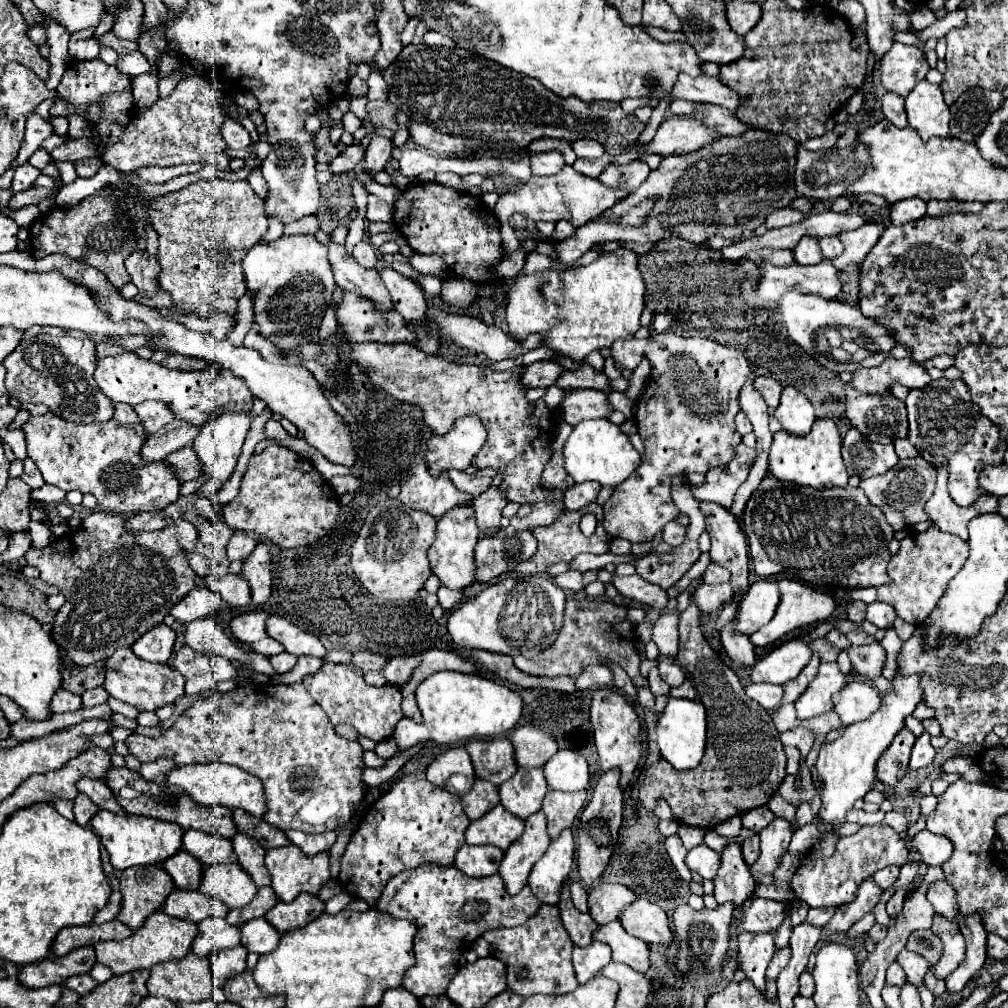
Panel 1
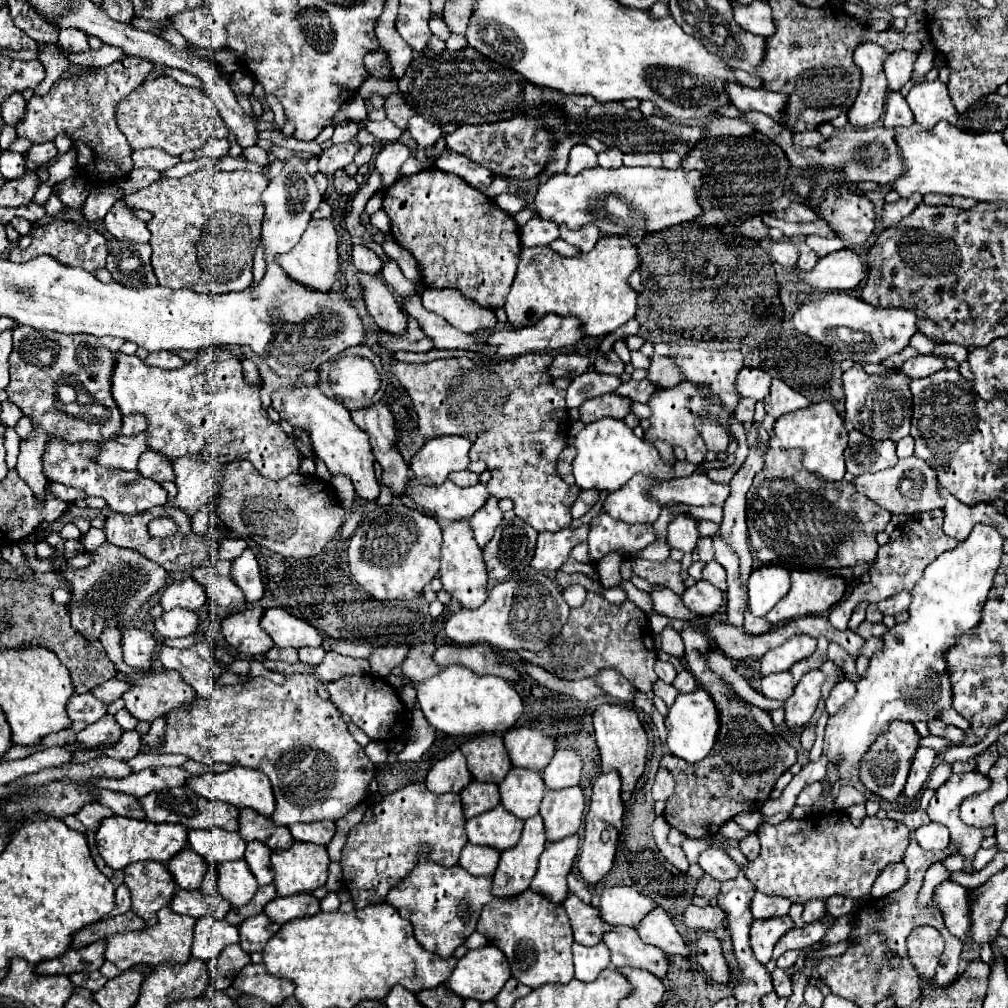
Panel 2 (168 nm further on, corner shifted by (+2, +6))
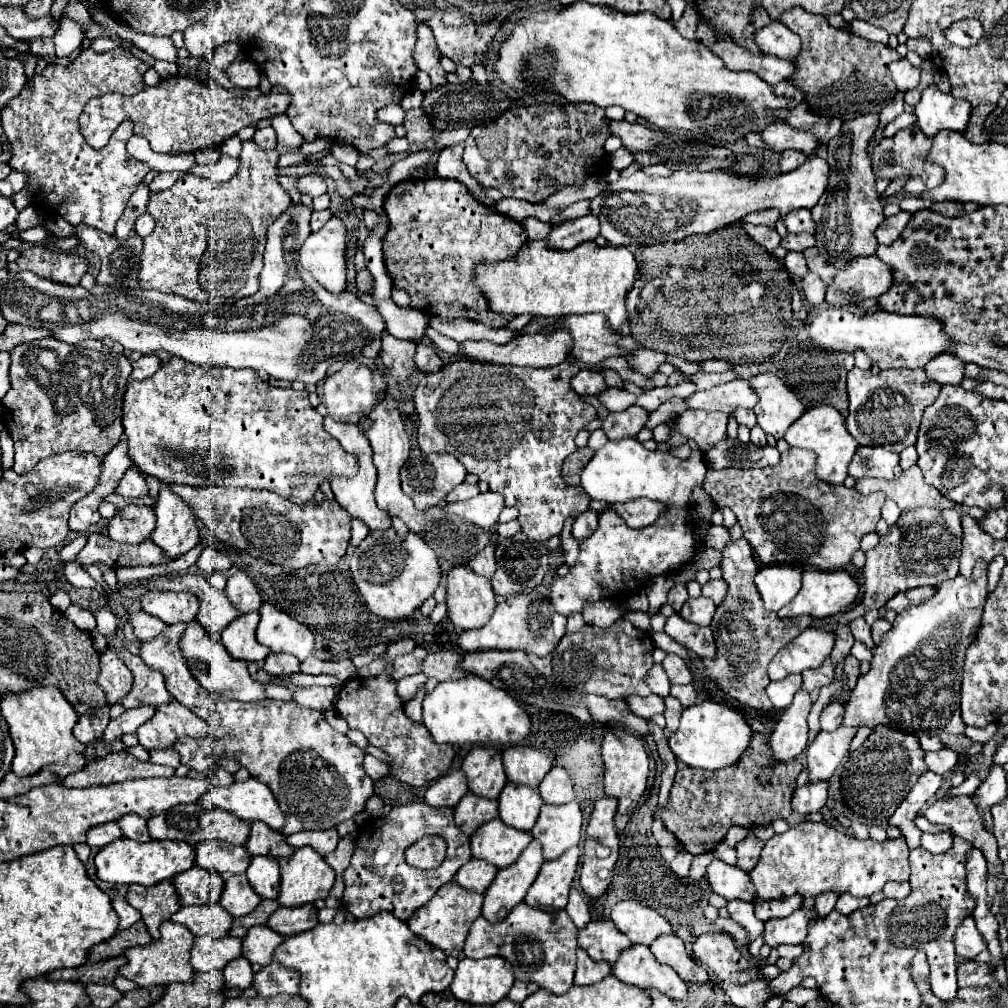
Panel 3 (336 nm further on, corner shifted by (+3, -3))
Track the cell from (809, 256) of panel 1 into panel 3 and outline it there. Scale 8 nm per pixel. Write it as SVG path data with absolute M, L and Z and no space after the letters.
M807 273L803 279L801 279L801 291L803 291L803 297L809 305L813 307L819 307L823 301L825 301L825 285L823 281L815 275L815 273Z

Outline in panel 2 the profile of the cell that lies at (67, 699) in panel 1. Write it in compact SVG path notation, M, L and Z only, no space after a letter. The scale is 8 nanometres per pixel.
M74 694L66 702L66 712L70 720L84 720L88 724L94 724L106 714L106 704L94 696L88 694Z

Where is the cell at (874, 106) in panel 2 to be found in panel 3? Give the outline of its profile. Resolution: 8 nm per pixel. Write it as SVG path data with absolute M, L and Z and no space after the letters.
M861 115L843 123L837 137L827 143L827 163L831 167L827 193L819 199L819 203L811 209L813 221L817 225L815 239L817 249L821 249L823 257L835 265L837 269L845 269L845 265L857 257L869 257L877 251L875 229L885 219L881 199L875 191L875 173L869 161L867 145L877 129L879 115Z

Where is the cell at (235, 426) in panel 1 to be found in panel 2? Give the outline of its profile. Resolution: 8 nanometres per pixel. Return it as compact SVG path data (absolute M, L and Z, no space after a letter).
M206 452L198 456L184 456L174 460L176 486L178 496L168 500L168 506L176 506L186 510L190 516L198 512L202 504L206 504L218 490L218 482L222 480L222 462L206 460Z

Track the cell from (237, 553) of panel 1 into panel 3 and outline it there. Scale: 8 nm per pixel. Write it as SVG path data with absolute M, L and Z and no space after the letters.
M205 547L195 565L197 565L203 573L207 573L207 575L209 575L209 573L215 573L215 571L221 571L221 573L227 575L227 573L231 571L231 567L233 567L231 559L229 559L227 555L223 555L223 553L219 553L219 551L213 549L213 547Z

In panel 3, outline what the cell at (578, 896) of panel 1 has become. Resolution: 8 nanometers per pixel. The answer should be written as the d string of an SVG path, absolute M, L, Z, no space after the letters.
M575 887L571 889L569 893L569 903L565 907L565 911L569 913L569 917L573 919L573 923L583 929L589 921L591 921L591 915L589 915L589 907L587 907L587 899L581 891L577 891Z

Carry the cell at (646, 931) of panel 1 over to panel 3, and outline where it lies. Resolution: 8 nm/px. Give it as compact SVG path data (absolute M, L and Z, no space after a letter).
M663 935L653 941L651 953L659 963L665 963L677 971L677 975L693 985L707 985L709 973L693 961L693 957L687 953L683 941L677 935Z

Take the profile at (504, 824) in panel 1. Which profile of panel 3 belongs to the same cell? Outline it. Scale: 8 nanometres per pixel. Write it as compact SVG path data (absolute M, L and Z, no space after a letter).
M497 817L481 825L471 835L471 855L475 859L485 859L487 863L493 863L497 869L503 869L519 859L531 839L531 833L517 831Z

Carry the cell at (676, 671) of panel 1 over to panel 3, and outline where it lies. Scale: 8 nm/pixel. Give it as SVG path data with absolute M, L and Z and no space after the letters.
M653 665L645 677L645 683L649 685L649 689L659 695L659 697L667 697L669 695L669 679L667 673L661 665Z

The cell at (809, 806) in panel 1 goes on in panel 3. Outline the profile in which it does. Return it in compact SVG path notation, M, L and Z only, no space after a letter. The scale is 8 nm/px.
M817 781L795 789L791 805L797 813L815 813L821 811L825 801L827 801L827 783Z

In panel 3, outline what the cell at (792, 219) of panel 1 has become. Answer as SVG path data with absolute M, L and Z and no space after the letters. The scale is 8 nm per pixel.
M797 209L783 217L789 233L815 233L815 223L809 209Z

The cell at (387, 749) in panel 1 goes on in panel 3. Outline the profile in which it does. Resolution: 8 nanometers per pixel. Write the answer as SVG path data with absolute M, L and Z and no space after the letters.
M365 755L365 773L367 773L373 781L377 781L377 779L389 775L389 767L387 767L383 761L379 761L379 759L371 757L371 755Z

